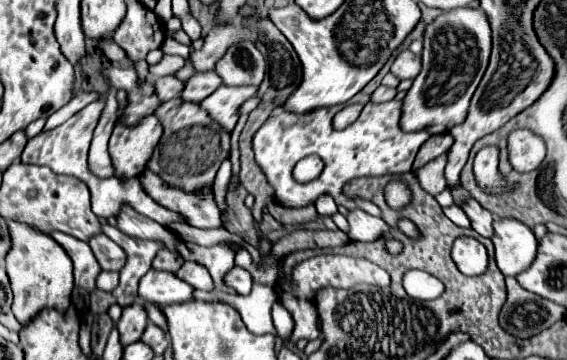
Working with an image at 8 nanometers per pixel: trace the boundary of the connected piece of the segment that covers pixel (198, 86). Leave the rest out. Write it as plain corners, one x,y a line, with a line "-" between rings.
196,72
188,82
182,92
182,98
188,102
202,102
206,96
210,96
218,86
222,84
220,76
216,72

